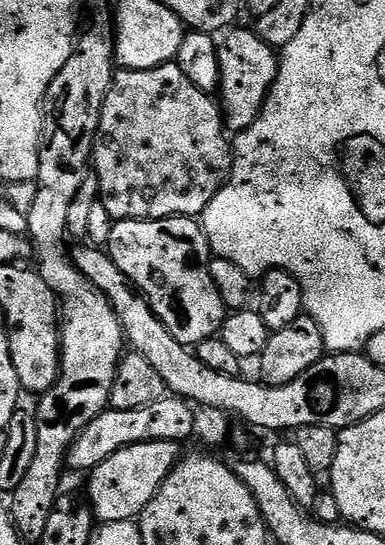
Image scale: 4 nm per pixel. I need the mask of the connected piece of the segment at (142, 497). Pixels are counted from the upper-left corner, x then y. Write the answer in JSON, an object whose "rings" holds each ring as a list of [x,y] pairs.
{"rings":[[[154,440],[141,442],[133,446],[125,446],[117,450],[117,454],[109,454],[101,466],[97,466],[86,477],[85,495],[91,501],[91,509],[95,512],[96,521],[100,525],[113,522],[135,520],[153,502],[157,490],[165,482],[165,478],[175,469],[181,459],[180,441]]]}

